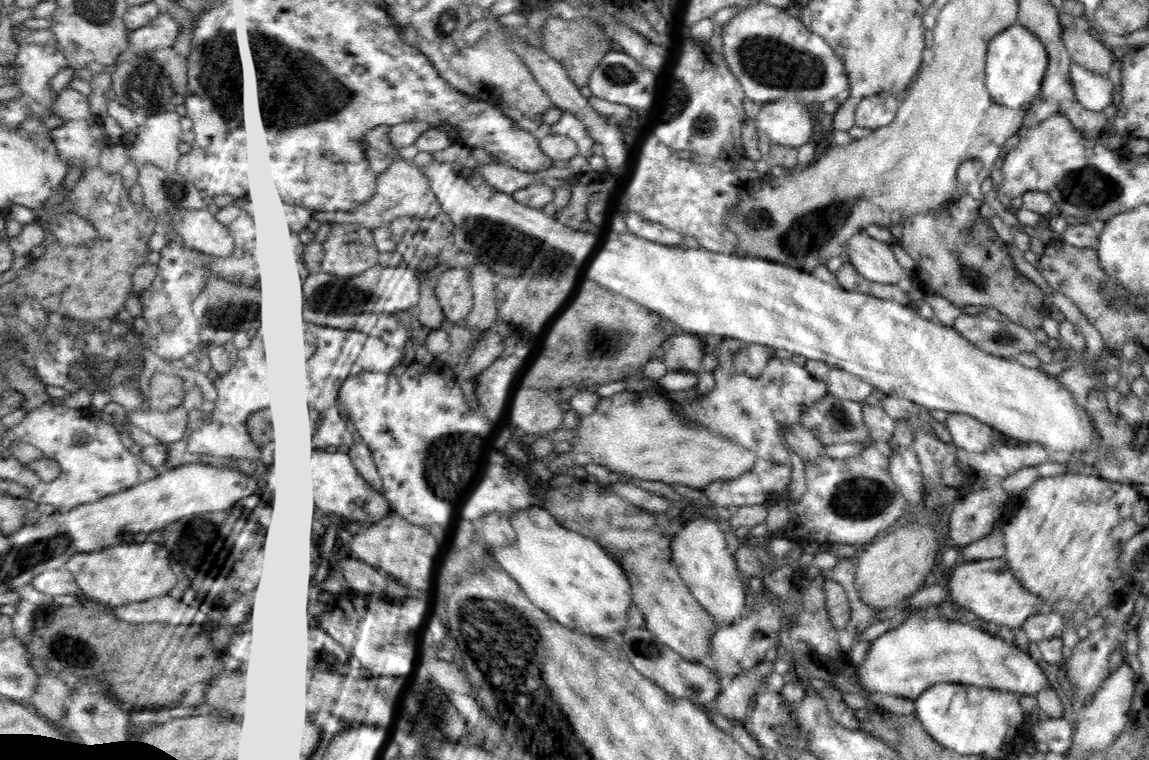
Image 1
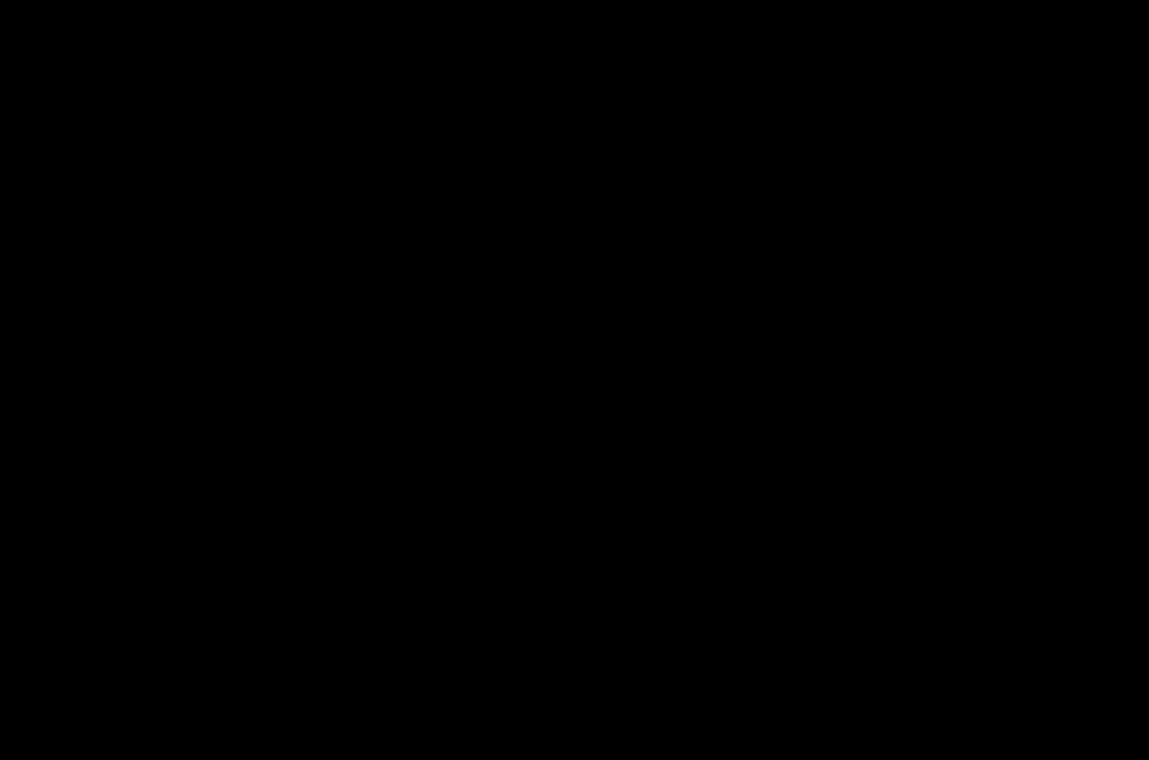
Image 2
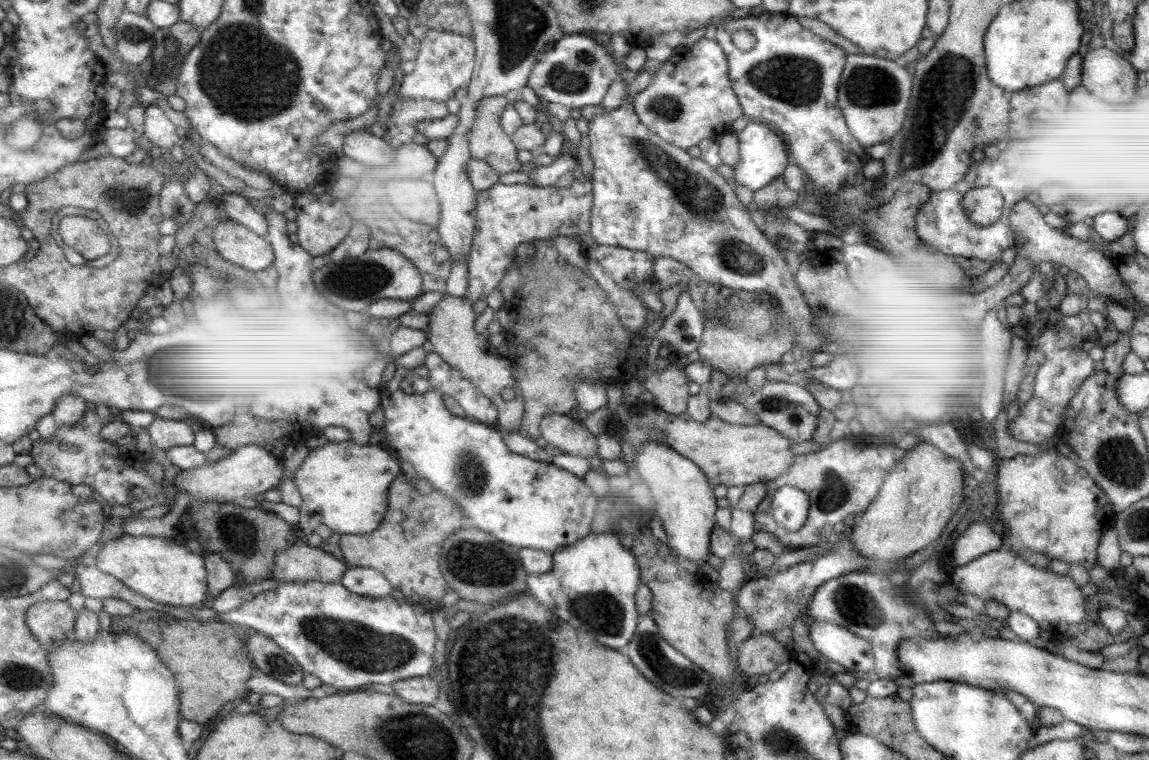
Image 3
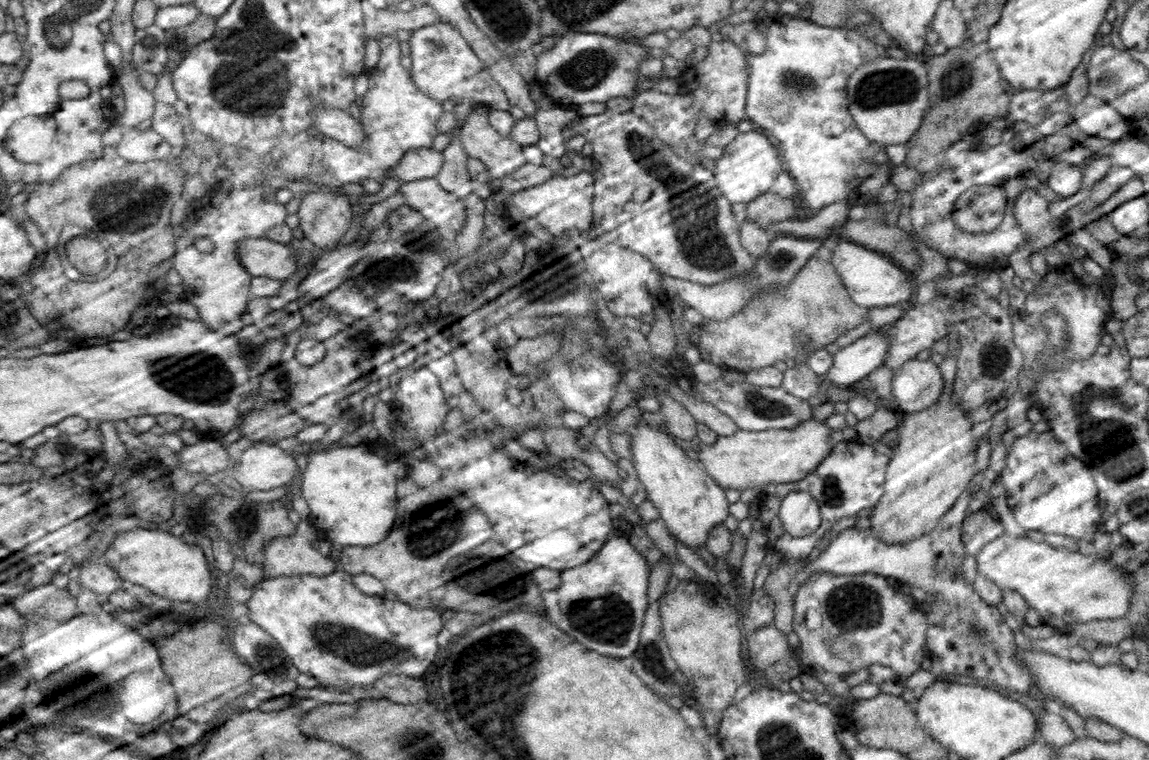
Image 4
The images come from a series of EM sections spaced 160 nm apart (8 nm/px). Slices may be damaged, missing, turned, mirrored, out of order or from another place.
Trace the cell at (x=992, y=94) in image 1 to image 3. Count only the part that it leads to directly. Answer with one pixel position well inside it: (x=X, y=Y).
(x=1027, y=44)

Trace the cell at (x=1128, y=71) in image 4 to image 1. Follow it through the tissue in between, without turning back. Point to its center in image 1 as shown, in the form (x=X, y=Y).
(x=1094, y=56)

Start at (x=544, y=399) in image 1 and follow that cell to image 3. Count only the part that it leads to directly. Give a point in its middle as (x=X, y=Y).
(x=561, y=431)

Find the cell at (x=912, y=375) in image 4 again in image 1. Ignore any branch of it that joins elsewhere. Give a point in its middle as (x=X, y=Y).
(x=970, y=435)

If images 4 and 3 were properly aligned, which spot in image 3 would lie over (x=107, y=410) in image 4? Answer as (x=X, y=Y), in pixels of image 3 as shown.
(x=107, y=407)

